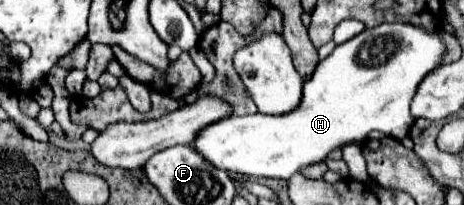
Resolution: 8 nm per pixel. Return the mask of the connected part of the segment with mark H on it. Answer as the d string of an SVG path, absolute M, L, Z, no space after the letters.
M383 23L379 27L365 29L353 39L337 45L333 53L317 65L311 79L303 85L303 99L297 109L285 115L253 113L221 119L199 133L195 139L195 149L207 157L209 163L227 173L291 179L303 167L325 161L333 149L339 149L345 143L363 141L373 129L383 131L395 139L403 139L411 129L411 125L407 125L407 119L413 119L409 113L409 103L417 91L417 85L431 69L439 65L443 53L445 47L439 37L425 33L423 29L409 23Z

